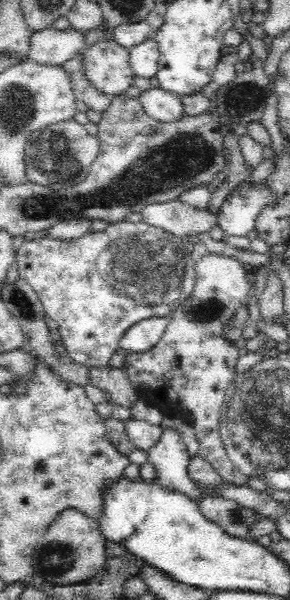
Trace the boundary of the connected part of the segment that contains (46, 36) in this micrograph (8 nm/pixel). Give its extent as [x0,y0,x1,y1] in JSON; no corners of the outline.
[28,28,87,66]

